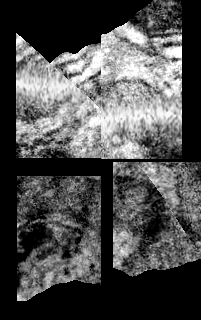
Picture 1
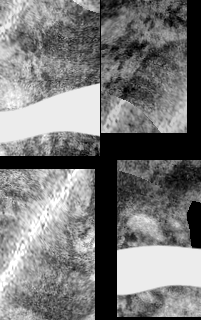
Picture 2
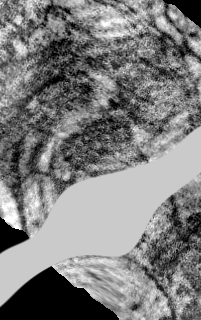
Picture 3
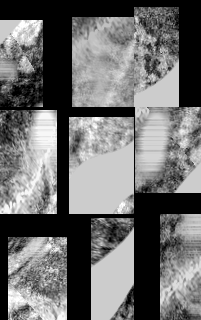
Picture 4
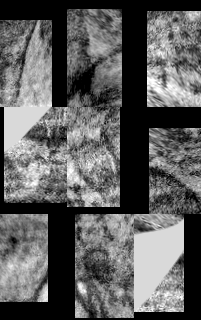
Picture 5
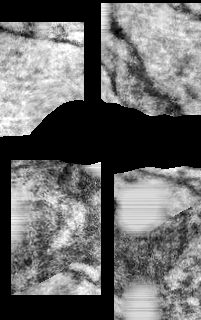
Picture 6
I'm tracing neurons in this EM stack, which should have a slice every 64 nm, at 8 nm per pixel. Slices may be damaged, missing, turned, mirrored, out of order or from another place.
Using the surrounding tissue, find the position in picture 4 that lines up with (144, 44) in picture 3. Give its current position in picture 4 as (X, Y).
(168, 318)

